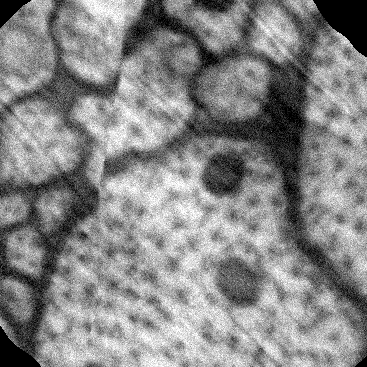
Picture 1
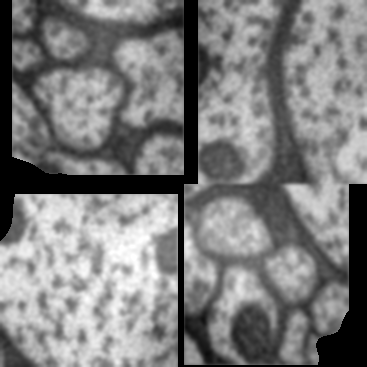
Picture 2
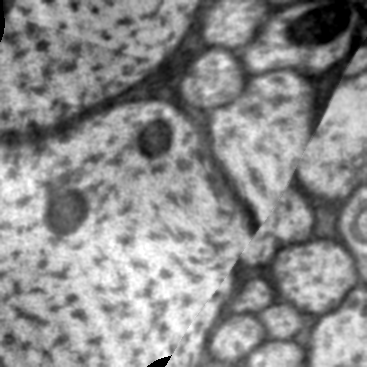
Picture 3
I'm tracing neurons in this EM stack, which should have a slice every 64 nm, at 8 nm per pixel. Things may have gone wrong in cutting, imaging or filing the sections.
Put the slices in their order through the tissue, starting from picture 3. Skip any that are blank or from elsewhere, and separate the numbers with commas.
3, 1, 2

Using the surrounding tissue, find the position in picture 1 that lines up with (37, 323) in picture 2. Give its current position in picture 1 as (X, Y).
(74, 306)

